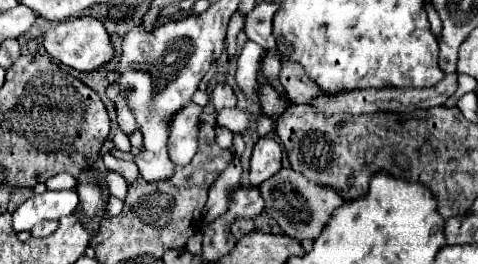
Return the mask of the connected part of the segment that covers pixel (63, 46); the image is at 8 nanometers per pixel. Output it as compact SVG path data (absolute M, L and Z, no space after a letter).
M72 17L64 23L58 23L50 27L44 35L44 49L60 63L70 65L78 71L92 71L98 69L102 63L106 63L112 55L114 49L110 45L110 37L104 29L104 25L96 17Z

